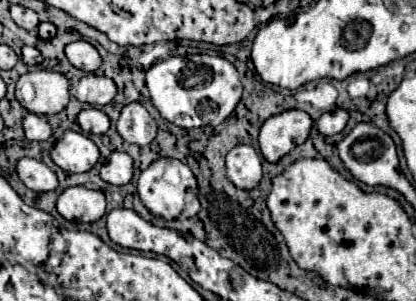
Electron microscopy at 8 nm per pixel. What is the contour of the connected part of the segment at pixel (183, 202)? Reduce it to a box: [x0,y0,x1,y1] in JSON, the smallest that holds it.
[139,158,201,220]

